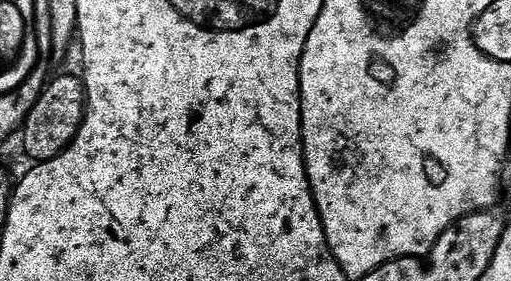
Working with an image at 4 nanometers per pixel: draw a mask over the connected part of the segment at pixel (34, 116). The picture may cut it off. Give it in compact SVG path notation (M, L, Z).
M76 72L50 76L20 123L21 149L30 162L46 161L67 147L85 114L85 84Z

